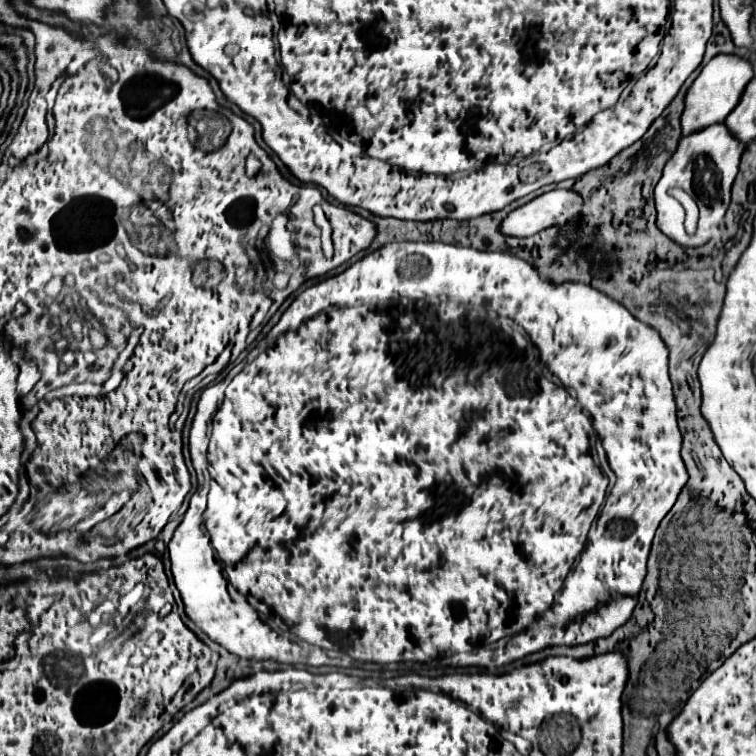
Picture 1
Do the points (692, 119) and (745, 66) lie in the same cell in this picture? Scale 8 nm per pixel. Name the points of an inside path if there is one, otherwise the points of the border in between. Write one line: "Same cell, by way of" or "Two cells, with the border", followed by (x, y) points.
Same cell, by way of (708, 91)

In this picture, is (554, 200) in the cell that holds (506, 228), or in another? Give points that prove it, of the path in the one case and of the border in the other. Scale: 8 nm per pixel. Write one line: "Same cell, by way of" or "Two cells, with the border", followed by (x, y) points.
Same cell, by way of (530, 213)

